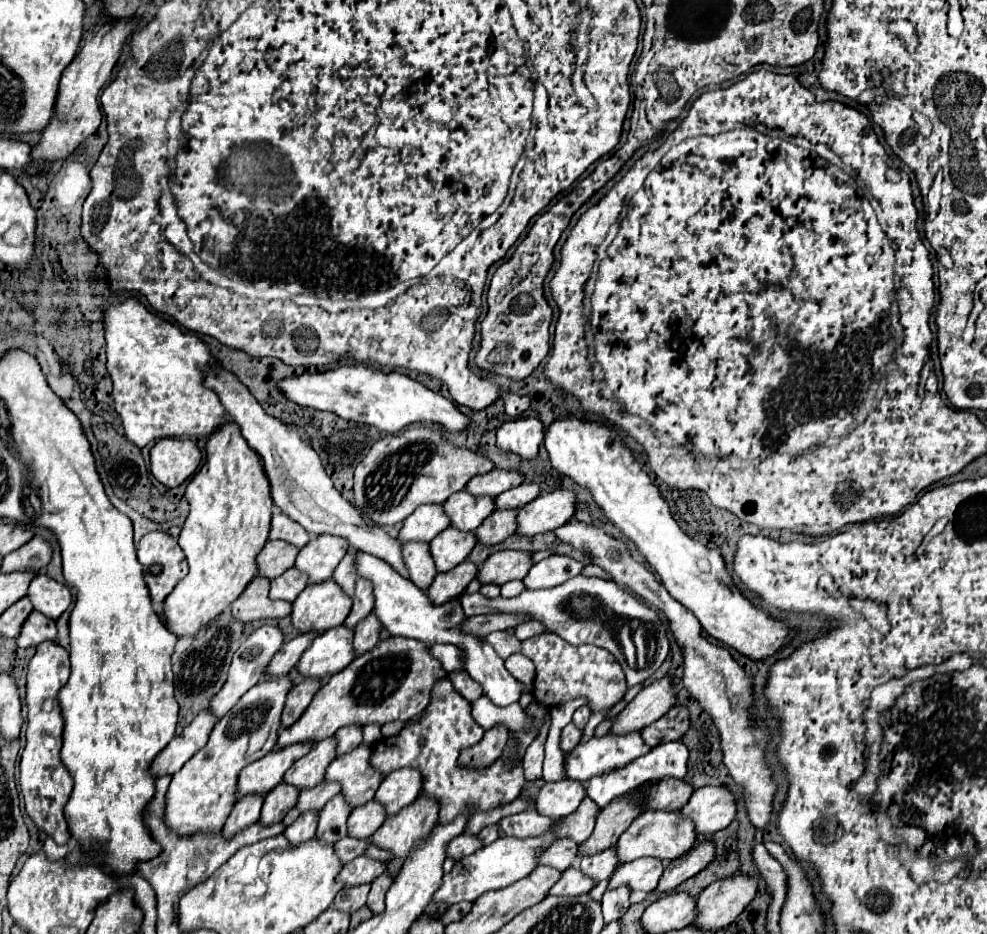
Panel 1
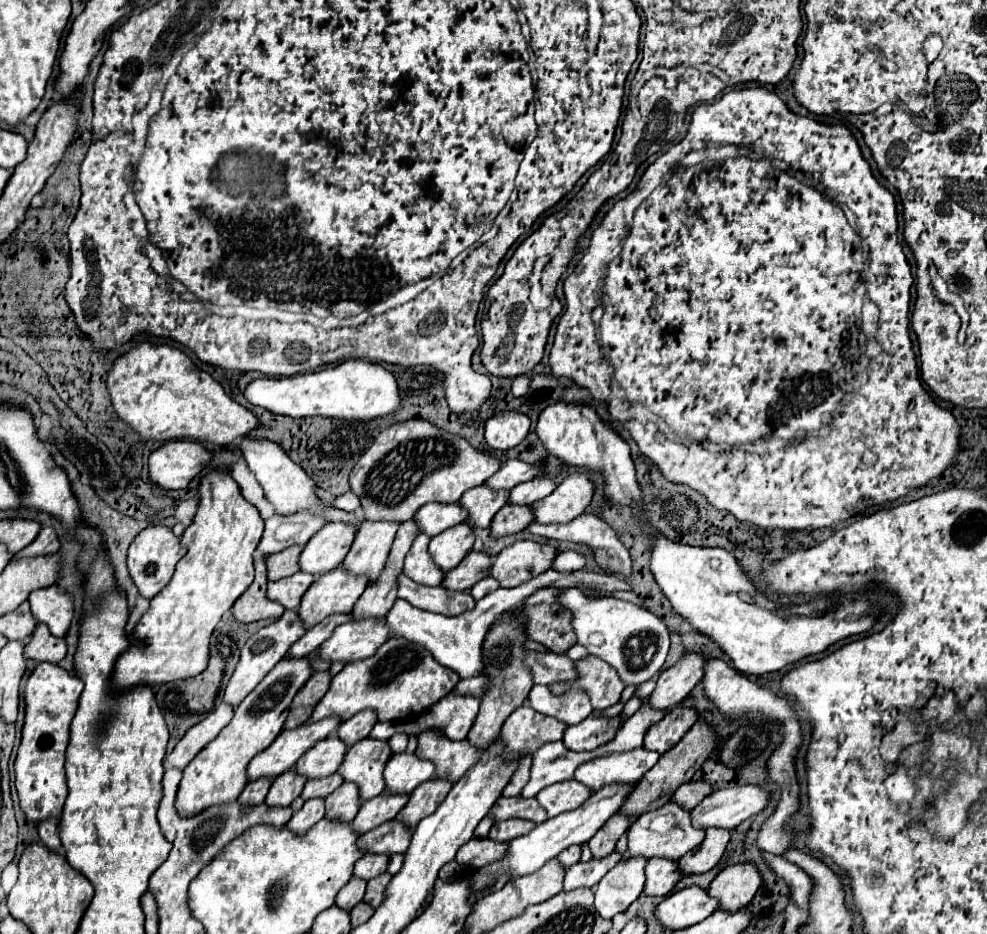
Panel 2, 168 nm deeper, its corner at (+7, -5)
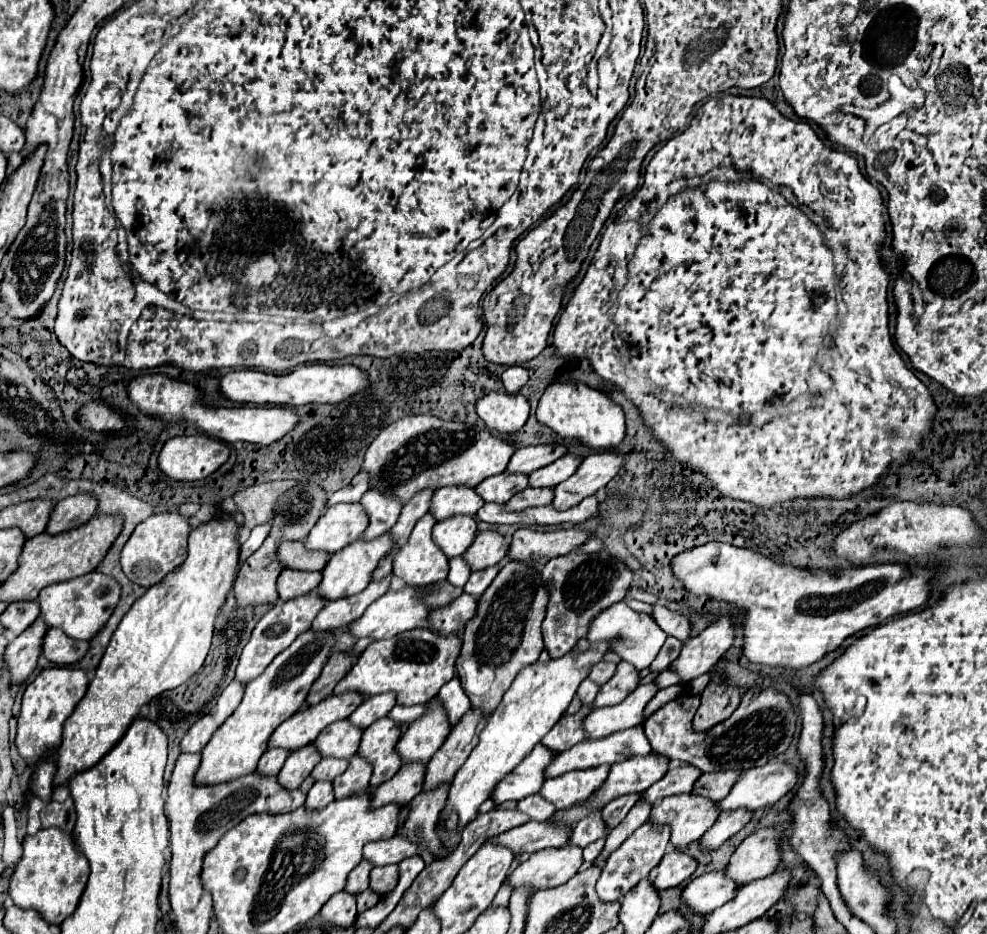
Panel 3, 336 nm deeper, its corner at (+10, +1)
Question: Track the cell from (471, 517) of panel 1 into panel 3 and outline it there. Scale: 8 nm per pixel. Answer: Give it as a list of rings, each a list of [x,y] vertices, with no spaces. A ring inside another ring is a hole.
[[[502,473],[488,477],[480,485],[476,485],[476,493],[486,501],[486,503],[506,503],[514,493],[522,491],[528,487],[528,475],[524,473]]]

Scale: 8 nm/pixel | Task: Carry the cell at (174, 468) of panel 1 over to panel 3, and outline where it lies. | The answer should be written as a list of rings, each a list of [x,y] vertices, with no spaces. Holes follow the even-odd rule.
[[[174,437],[164,443],[158,467],[174,481],[196,481],[214,473],[230,455],[226,443],[208,437]]]

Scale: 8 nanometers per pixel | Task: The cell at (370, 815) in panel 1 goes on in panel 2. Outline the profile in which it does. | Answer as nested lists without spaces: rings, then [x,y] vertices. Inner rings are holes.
[[[383,791],[381,795],[363,801],[357,817],[353,819],[353,829],[357,833],[367,833],[373,827],[379,827],[381,823],[397,817],[397,813],[407,805],[409,795],[403,793],[391,793],[391,791]]]

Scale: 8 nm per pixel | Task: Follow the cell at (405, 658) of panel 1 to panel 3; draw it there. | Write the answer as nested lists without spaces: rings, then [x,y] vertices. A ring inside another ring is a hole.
[[[412,629],[386,641],[374,641],[362,651],[356,665],[346,673],[344,681],[334,687],[334,693],[340,695],[356,691],[370,697],[392,691],[396,693],[396,705],[426,703],[446,681],[454,677],[460,647],[460,637],[438,637],[430,629]]]

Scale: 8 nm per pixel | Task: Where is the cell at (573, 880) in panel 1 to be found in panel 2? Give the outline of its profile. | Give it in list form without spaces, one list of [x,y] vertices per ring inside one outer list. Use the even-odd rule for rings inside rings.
[[[613,851],[611,855],[607,855],[603,859],[591,859],[589,863],[577,863],[577,865],[569,867],[567,875],[565,875],[565,887],[563,889],[565,891],[577,889],[577,887],[593,889],[603,879],[603,875],[621,861],[621,857],[623,855],[619,851]]]

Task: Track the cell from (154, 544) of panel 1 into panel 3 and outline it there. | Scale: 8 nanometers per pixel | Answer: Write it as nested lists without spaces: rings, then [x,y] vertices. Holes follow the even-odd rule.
[[[160,513],[138,523],[120,555],[124,575],[144,589],[156,585],[158,581],[164,579],[166,573],[170,573],[186,559],[188,533],[190,533],[190,525],[178,513]]]

